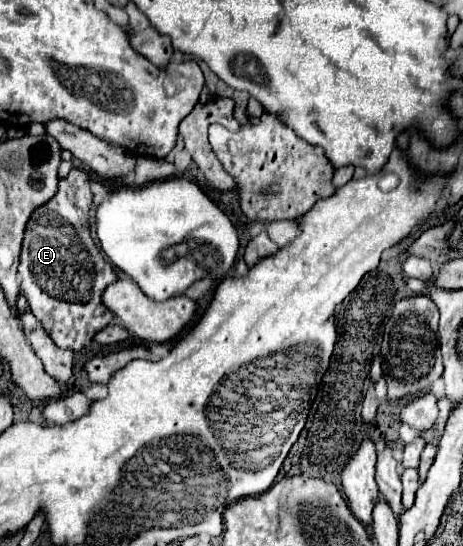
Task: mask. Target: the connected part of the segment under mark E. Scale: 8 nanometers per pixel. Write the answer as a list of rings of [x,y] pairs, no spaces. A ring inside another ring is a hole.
[[[72,168],[68,178],[60,180],[56,196],[32,214],[18,268],[20,284],[34,316],[46,326],[46,332],[58,346],[70,350],[82,350],[92,342],[96,332],[112,322],[110,310],[102,304],[102,290],[110,282],[116,282],[116,274],[90,238],[90,206],[88,174]]]

